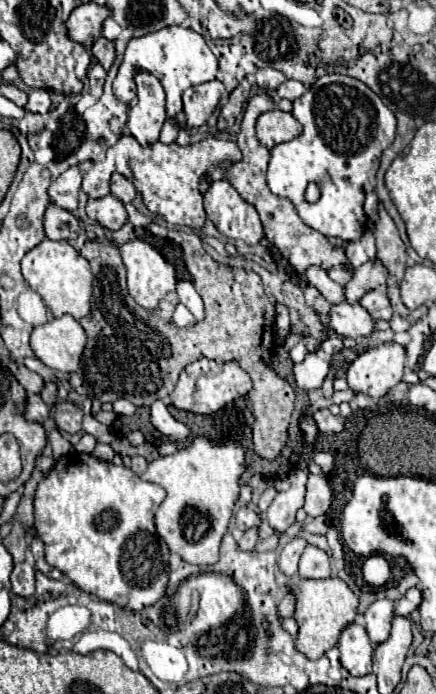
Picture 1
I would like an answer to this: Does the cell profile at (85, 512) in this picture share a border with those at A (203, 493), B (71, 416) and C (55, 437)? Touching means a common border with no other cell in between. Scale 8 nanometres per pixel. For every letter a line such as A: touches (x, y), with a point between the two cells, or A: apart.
A: touches (157, 510)
B: apart
C: touches (64, 455)

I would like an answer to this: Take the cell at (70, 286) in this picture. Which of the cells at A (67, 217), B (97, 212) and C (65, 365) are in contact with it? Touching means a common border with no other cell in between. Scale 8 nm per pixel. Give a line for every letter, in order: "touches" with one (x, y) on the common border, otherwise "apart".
A: touches (58, 240)
B: apart
C: touches (69, 315)

